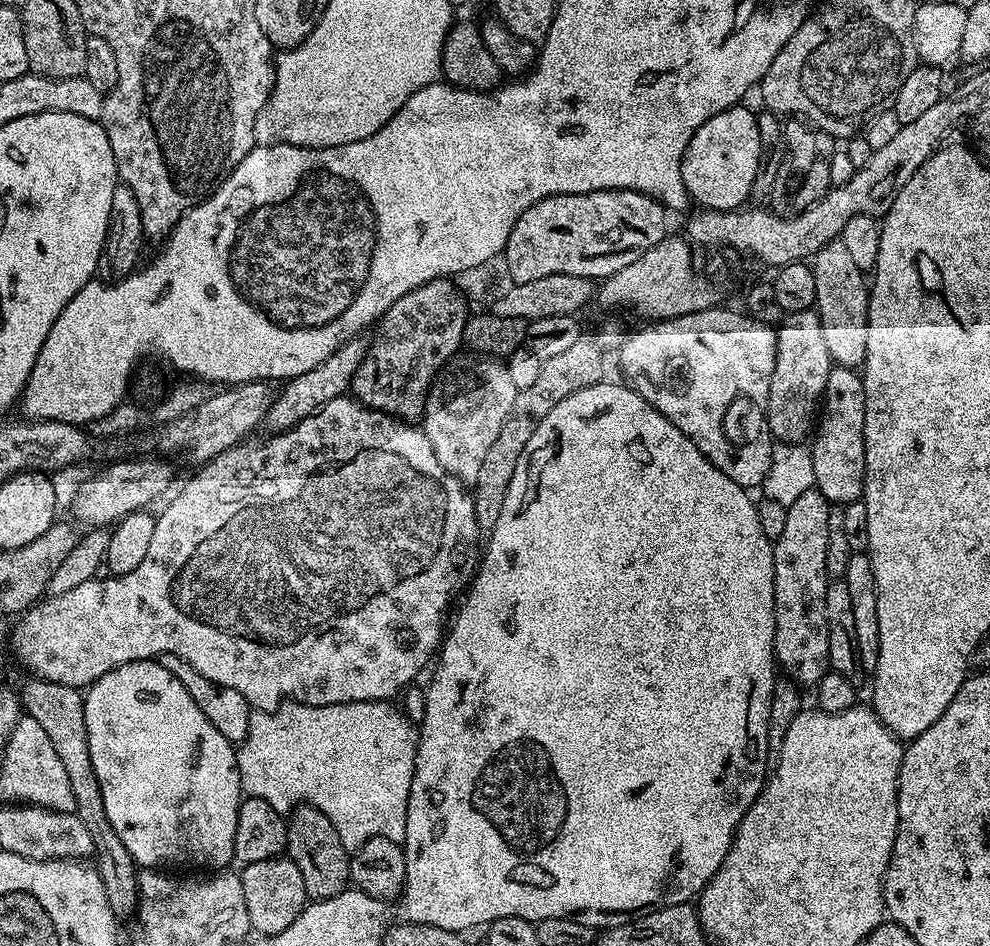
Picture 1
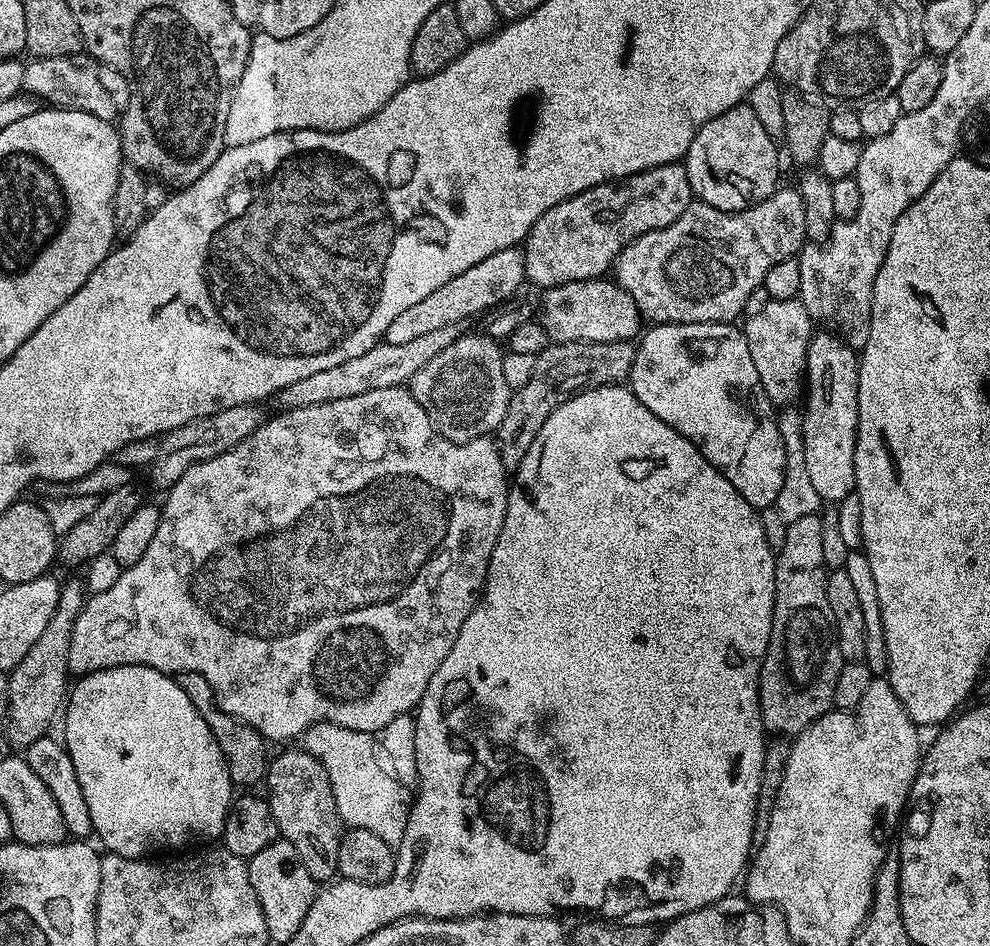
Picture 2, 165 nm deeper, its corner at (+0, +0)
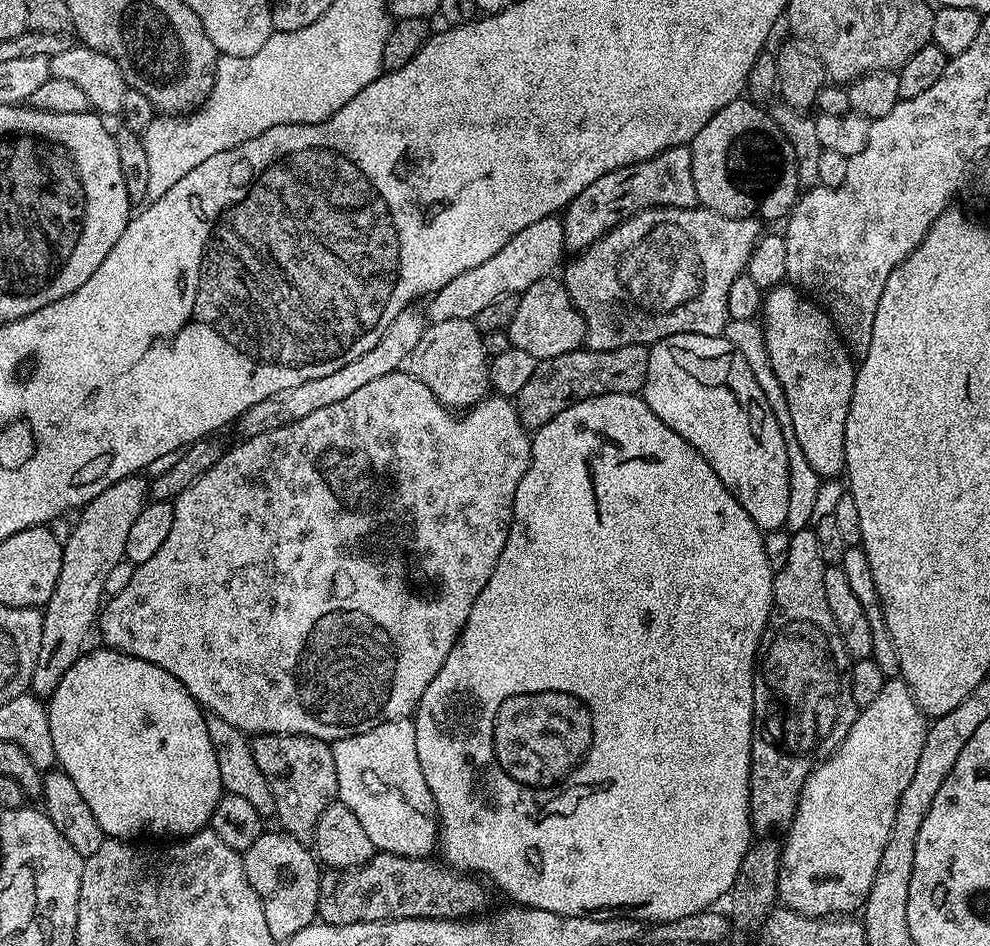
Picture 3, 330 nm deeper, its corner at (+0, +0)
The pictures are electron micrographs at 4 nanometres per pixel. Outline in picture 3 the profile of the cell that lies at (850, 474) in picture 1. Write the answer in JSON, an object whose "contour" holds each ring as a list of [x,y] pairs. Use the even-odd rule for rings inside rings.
{"contour":[[[791,283],[779,284],[776,288],[767,289],[762,305],[762,323],[764,325],[764,345],[770,354],[770,366],[774,366],[774,374],[778,374],[778,382],[782,382],[782,390],[786,390],[786,403],[790,405],[790,422],[794,422],[794,438],[798,438],[798,446],[802,446],[802,454],[806,454],[806,462],[814,466],[814,470],[821,478],[836,478],[845,471],[844,459],[846,458],[846,414],[850,414],[850,398],[854,394],[854,382],[856,381],[857,365],[854,357],[848,352],[836,331],[836,325],[832,323],[832,317],[816,303],[815,300],[804,295],[799,288]]]}

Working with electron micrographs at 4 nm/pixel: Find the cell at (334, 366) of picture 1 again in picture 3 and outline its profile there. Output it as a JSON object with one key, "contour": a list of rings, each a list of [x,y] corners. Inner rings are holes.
{"contour":[[[559,215],[541,218],[526,226],[526,230],[514,234],[514,238],[510,238],[510,242],[506,242],[506,246],[502,246],[494,258],[482,262],[482,266],[474,266],[474,270],[466,270],[466,274],[458,274],[458,278],[450,278],[450,282],[446,282],[446,286],[442,286],[427,301],[427,319],[434,324],[450,318],[475,321],[476,315],[490,306],[490,302],[503,296],[521,294],[544,276],[552,276],[555,268],[561,267],[565,256],[563,219]]]}

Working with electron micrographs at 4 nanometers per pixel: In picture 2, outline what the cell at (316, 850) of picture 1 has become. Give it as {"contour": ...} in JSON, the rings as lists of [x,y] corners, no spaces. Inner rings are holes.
{"contour":[[[303,747],[285,748],[288,748],[285,752],[271,757],[266,777],[266,799],[274,814],[279,835],[298,850],[306,870],[310,870],[310,878],[328,882],[340,871],[338,850],[346,831],[346,825],[338,814],[334,790],[330,786],[330,774],[326,774],[326,766],[322,766],[322,762],[304,751]]]}

